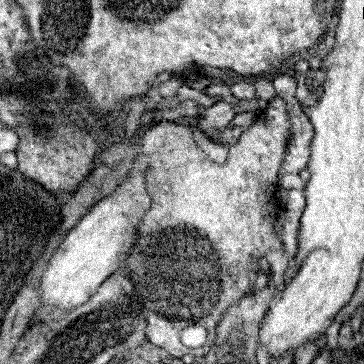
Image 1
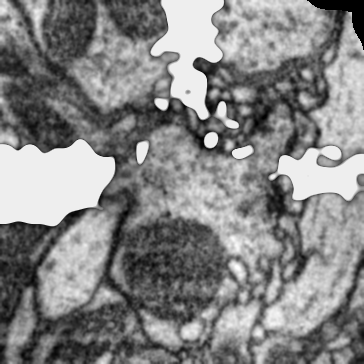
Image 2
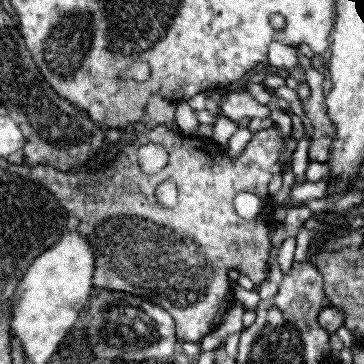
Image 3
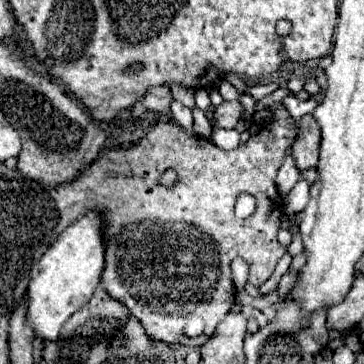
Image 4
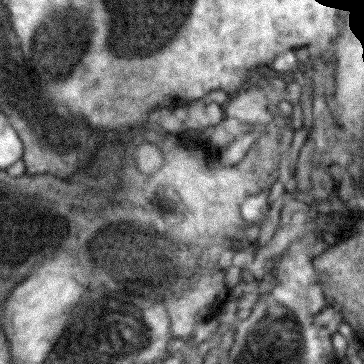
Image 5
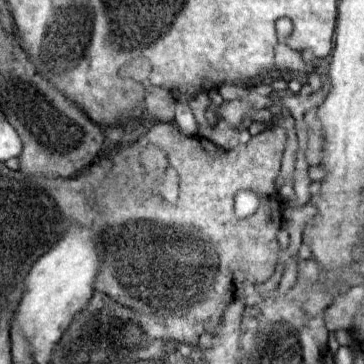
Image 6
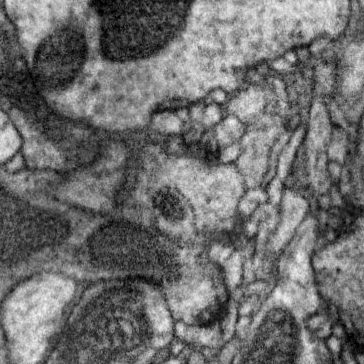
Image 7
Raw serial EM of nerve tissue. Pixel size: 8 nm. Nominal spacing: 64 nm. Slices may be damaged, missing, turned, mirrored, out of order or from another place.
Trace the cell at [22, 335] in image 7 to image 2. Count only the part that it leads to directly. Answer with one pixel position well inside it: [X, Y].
[66, 277]

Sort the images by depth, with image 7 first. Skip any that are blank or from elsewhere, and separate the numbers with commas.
7, 5, 3, 6, 4, 2, 1

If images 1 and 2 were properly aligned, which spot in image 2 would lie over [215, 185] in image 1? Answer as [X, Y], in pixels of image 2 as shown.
[216, 188]

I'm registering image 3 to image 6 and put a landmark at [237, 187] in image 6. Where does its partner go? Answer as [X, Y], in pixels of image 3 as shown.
[236, 189]

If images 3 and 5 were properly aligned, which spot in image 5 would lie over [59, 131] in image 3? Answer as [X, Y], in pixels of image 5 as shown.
[57, 137]

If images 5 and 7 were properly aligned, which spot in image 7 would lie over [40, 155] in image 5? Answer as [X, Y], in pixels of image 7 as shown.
[39, 150]

